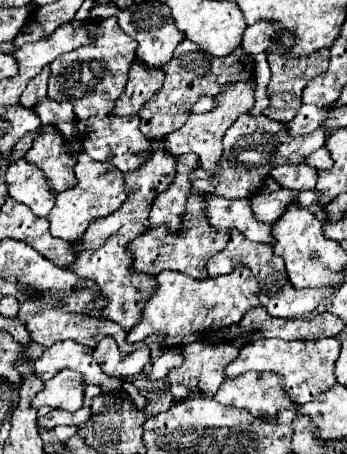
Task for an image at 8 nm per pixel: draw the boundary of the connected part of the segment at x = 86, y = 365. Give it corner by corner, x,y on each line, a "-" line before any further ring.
64,340
64,342
52,344
50,348
46,348
42,352
42,356
34,364
36,364
36,374
42,380
50,380
60,370
68,368
68,370
84,374
86,384
98,384
102,388
102,392
110,392
110,390
116,390
122,386
122,380
110,378
100,370
98,362
92,358
92,350
88,346
78,344
74,340

